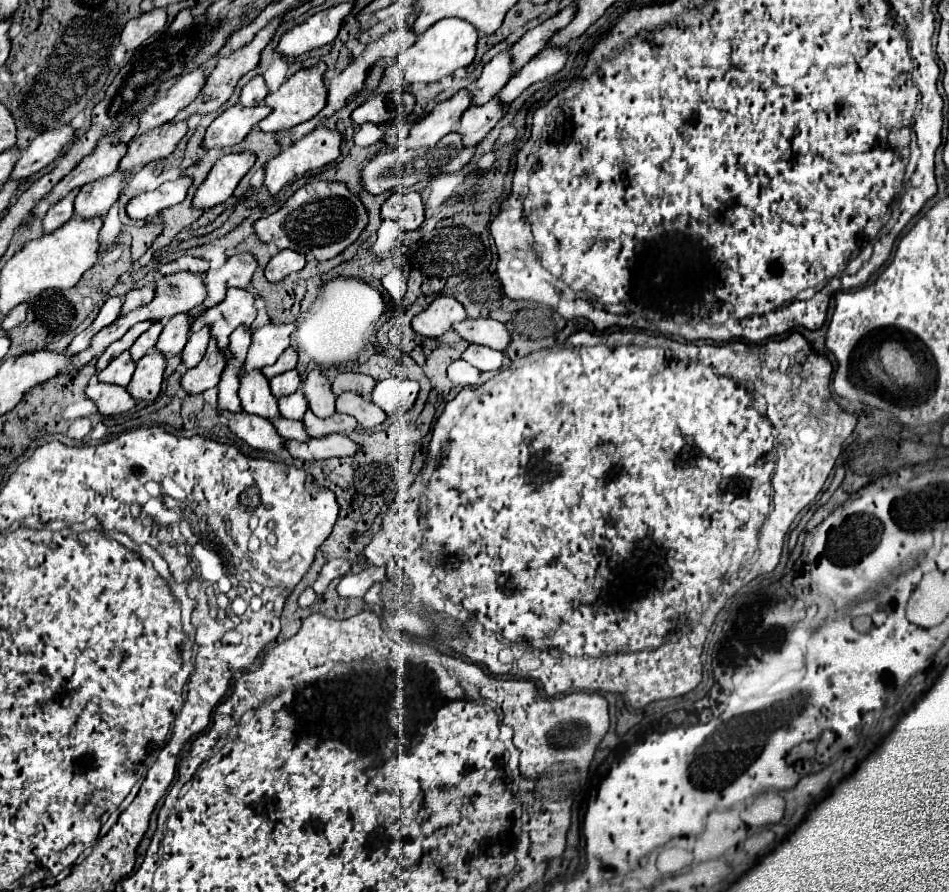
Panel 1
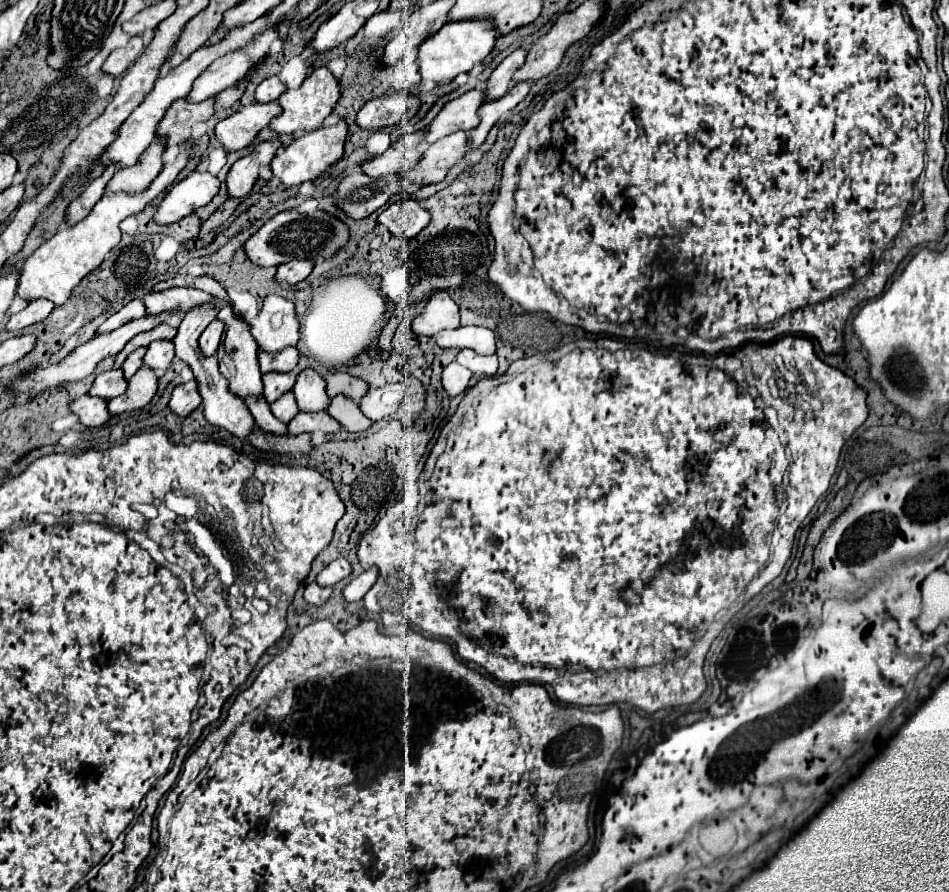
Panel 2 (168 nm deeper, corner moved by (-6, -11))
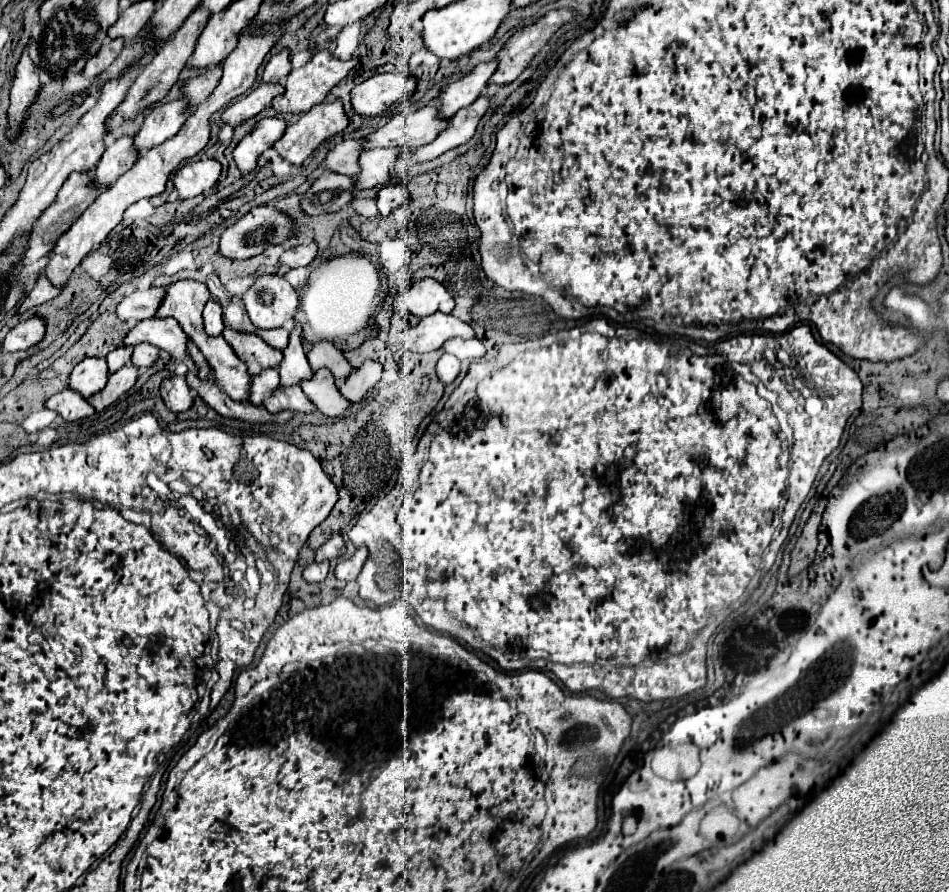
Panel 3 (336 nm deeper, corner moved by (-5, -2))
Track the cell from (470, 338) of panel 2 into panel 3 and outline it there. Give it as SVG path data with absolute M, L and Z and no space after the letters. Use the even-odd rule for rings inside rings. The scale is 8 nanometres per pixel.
M432 314L422 318L416 326L408 328L408 340L412 352L432 352L442 348L442 344L450 338L474 338L474 328L452 316L452 314Z

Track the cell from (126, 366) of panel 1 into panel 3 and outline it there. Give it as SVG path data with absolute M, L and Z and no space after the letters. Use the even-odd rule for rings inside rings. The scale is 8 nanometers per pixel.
M86 358L74 368L70 376L70 388L80 392L84 398L90 398L108 384L108 378L110 372L104 358Z

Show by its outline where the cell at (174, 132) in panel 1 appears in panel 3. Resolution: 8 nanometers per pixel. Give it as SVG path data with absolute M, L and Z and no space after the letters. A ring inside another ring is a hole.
M214 66L202 76L188 78L182 86L182 98L186 98L190 108L198 106L200 102L204 102L214 92L220 76L222 76L222 66Z

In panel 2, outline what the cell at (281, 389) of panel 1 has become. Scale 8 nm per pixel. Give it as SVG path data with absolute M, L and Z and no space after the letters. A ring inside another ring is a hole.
M265 373L263 397L267 397L267 403L273 403L285 391L291 391L293 385L295 385L295 373Z

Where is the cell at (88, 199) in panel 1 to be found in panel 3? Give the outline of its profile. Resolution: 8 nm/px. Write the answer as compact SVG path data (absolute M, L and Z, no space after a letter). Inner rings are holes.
M184 98L156 106L150 114L146 114L140 132L134 136L136 152L148 152L150 148L162 144L164 140L176 136L184 120L190 116L188 104Z

